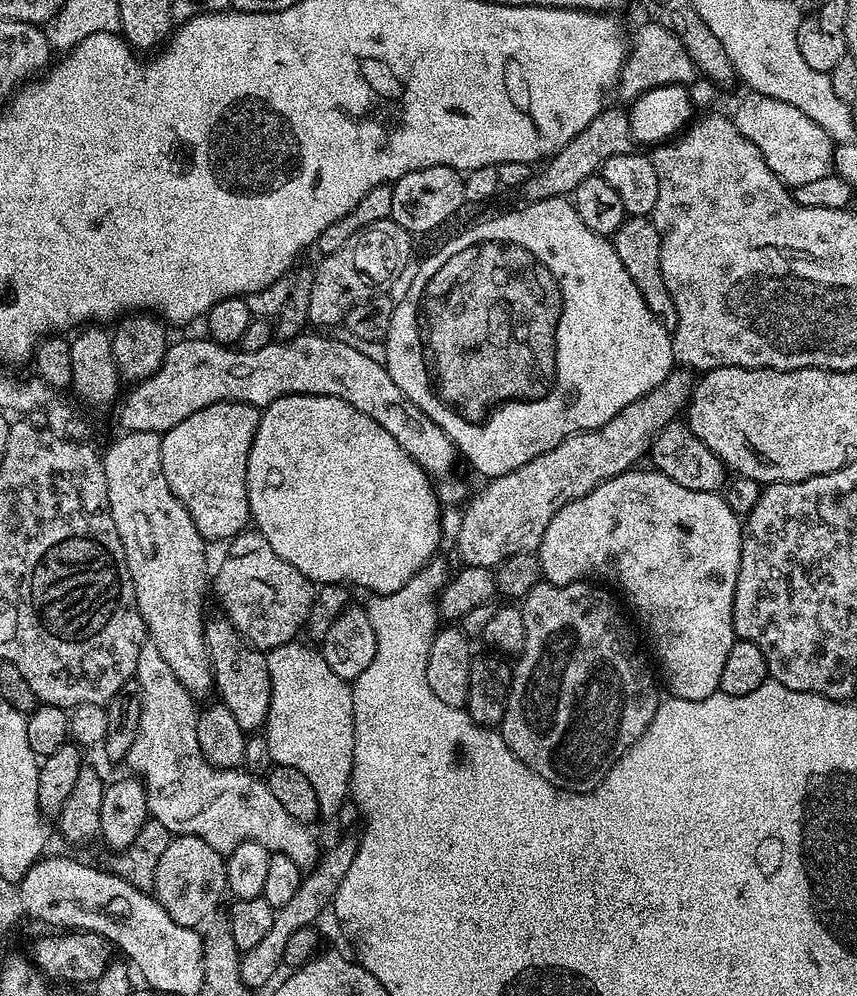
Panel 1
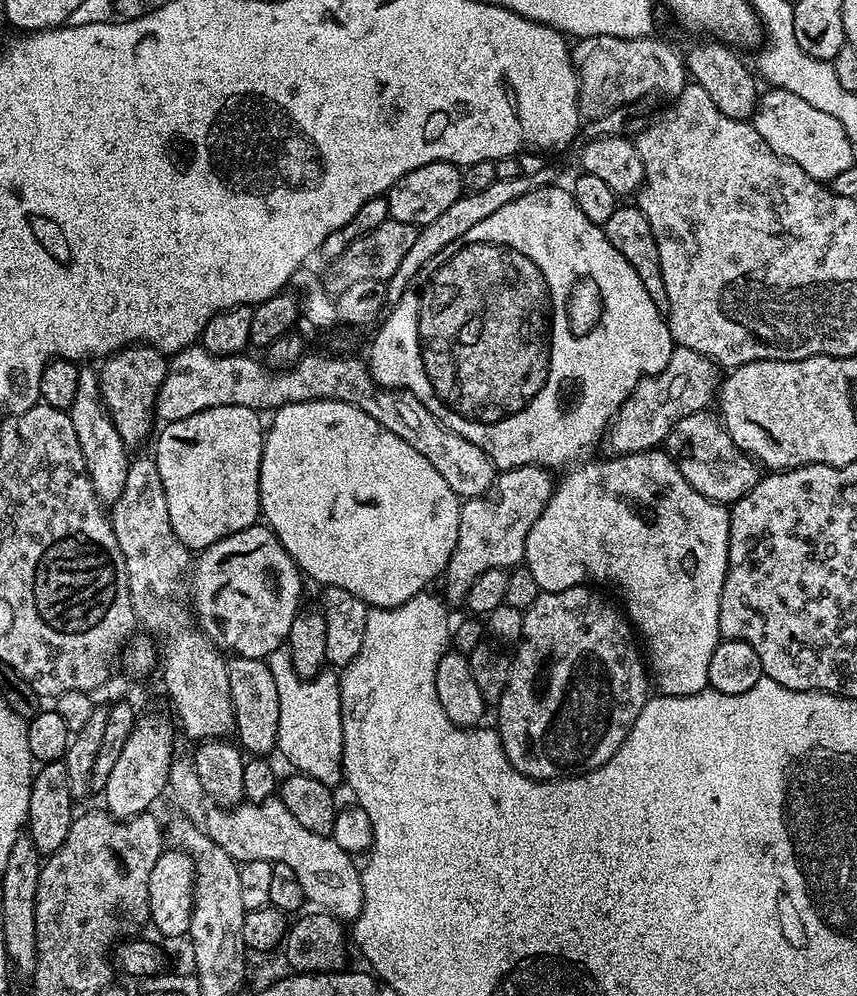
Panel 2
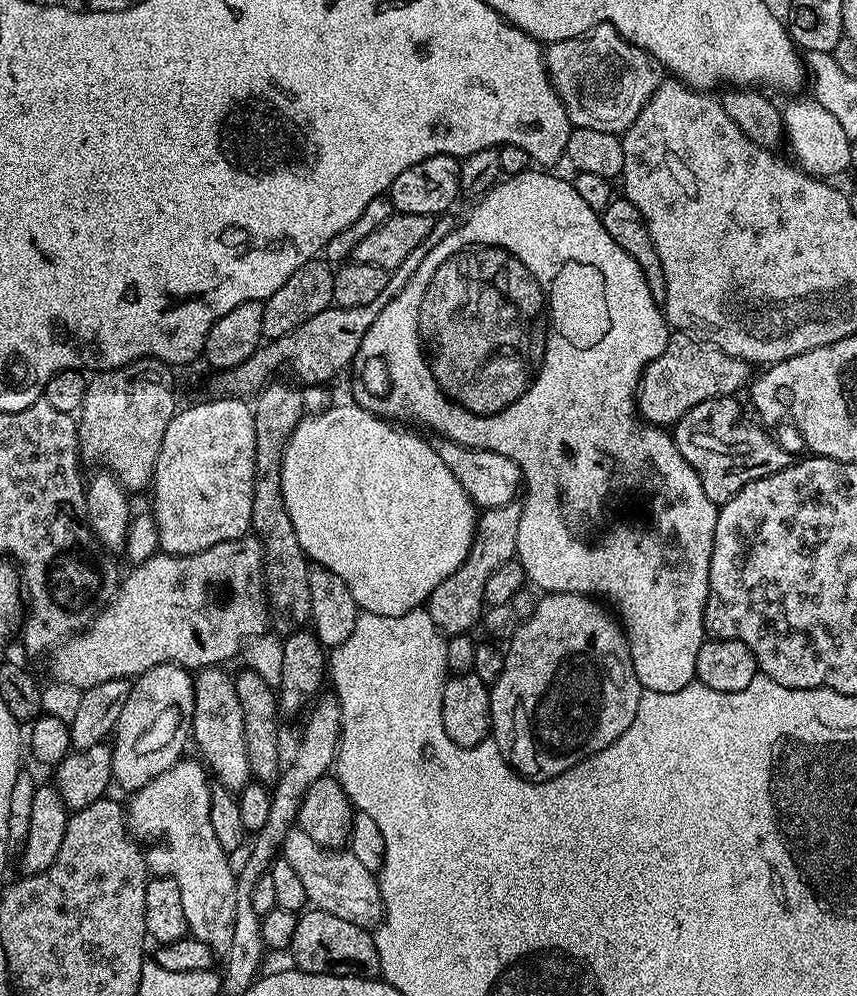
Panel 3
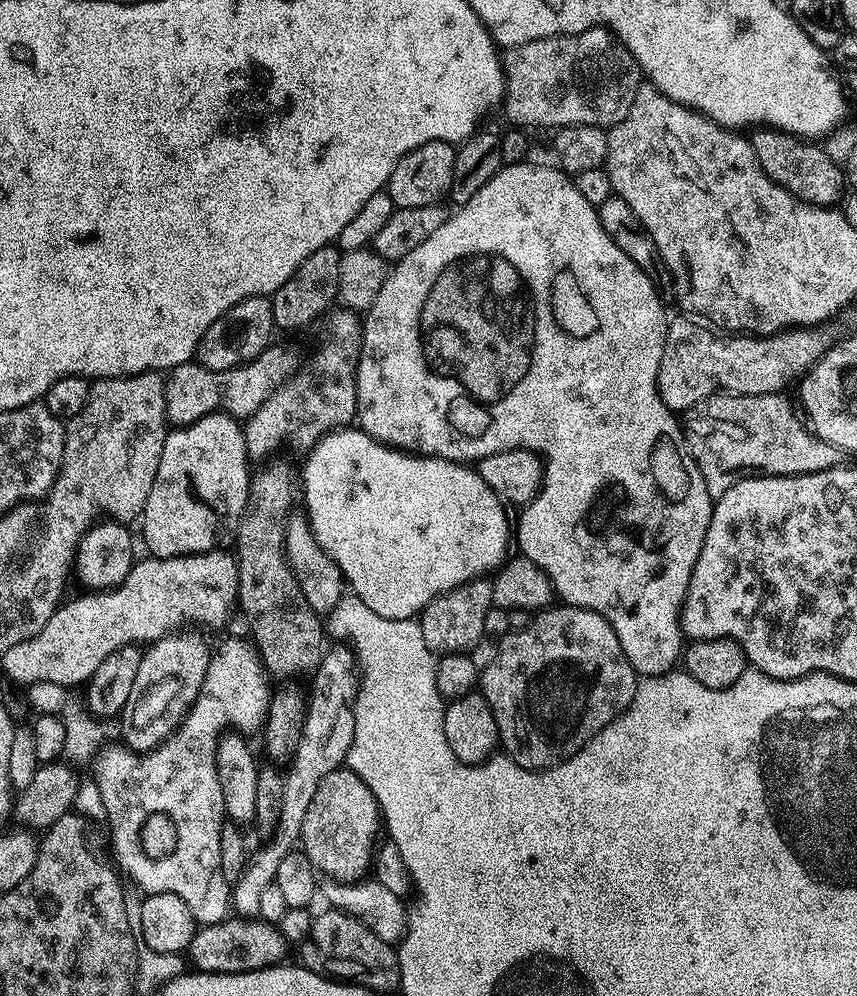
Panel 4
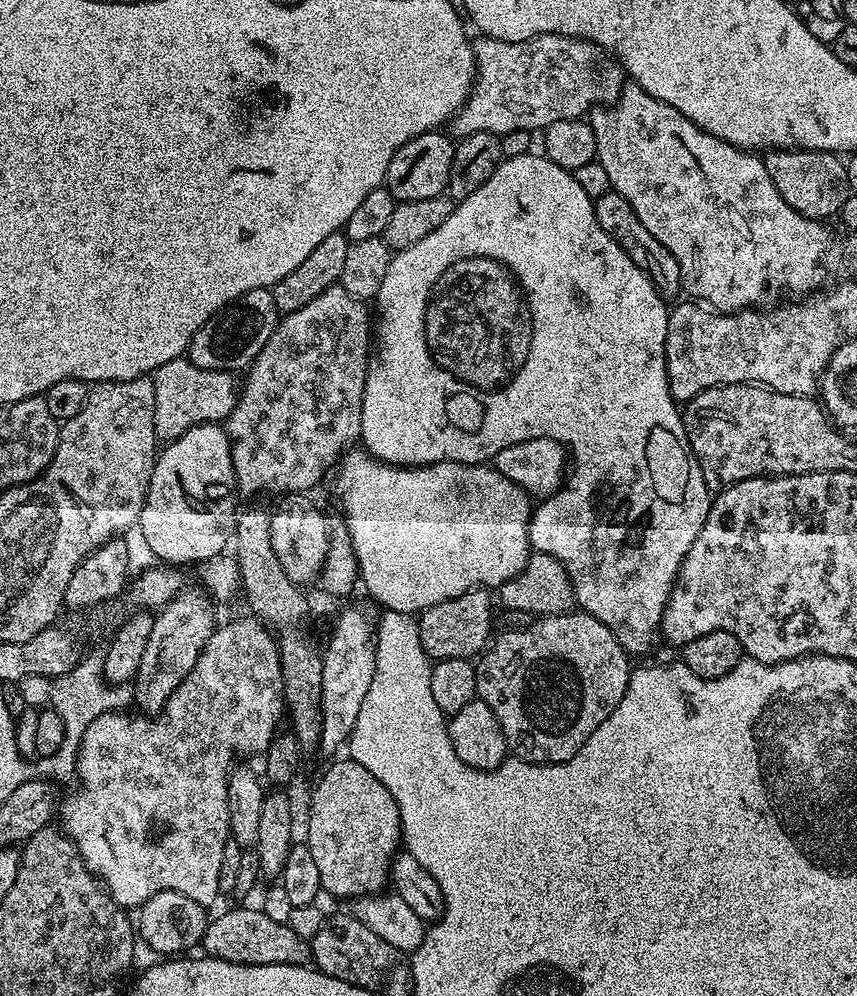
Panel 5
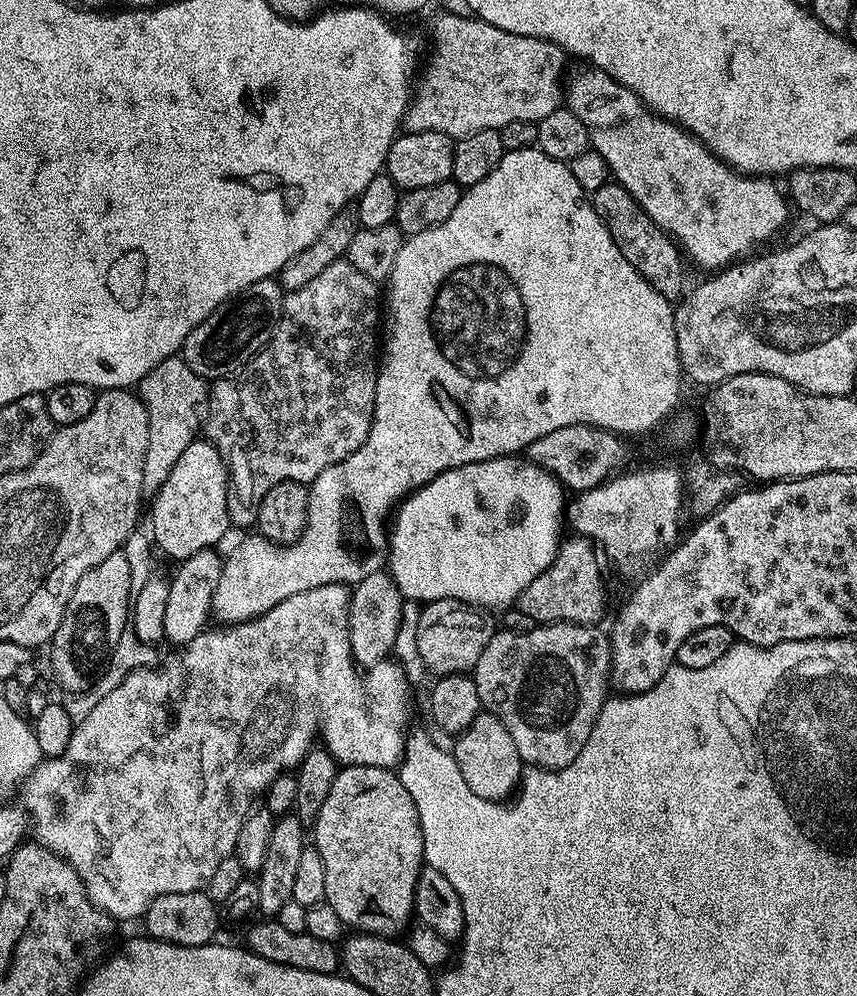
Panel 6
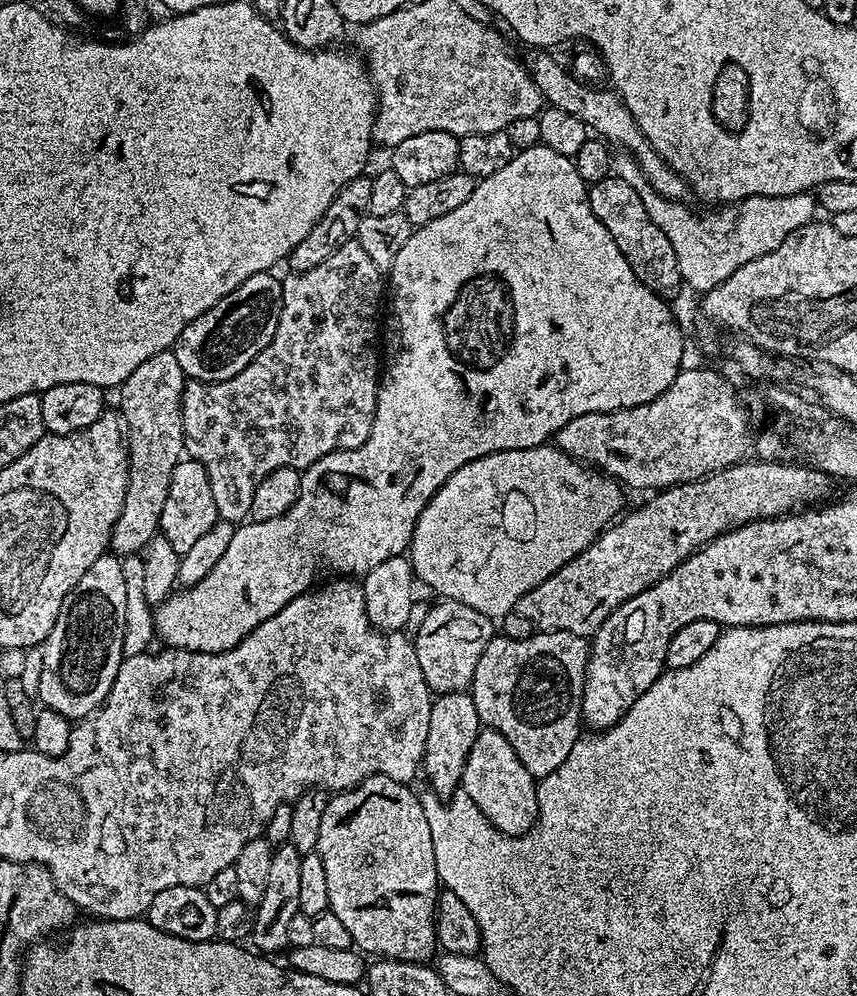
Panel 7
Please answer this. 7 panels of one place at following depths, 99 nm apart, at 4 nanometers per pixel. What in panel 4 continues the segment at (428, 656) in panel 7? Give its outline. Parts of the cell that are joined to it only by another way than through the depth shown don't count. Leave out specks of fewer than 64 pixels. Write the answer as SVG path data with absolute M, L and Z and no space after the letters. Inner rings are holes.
M488 578L468 580L454 590L444 592L424 607L418 617L422 638L434 654L449 652L467 653L484 636L484 627L488 624L488 611L493 611L492 581Z

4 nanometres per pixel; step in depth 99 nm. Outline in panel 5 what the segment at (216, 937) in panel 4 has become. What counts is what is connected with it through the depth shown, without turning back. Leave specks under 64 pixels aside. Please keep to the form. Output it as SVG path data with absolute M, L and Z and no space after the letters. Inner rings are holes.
M234 908L214 916L208 923L207 930L201 940L203 951L220 960L238 962L246 965L302 965L311 961L311 945L309 941L295 934L288 924L272 921L262 908Z

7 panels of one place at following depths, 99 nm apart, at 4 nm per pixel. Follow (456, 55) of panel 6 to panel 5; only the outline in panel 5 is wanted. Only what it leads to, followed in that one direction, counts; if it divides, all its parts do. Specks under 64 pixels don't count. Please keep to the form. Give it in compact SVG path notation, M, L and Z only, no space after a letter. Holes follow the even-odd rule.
M542 34L522 42L502 42L498 38L484 36L473 43L472 53L476 55L478 75L473 83L472 93L450 121L451 135L456 138L475 132L503 134L526 130L535 133L559 120L579 120L593 106L615 105L626 83L626 73L611 52L607 52L593 40L579 40L573 36Z

